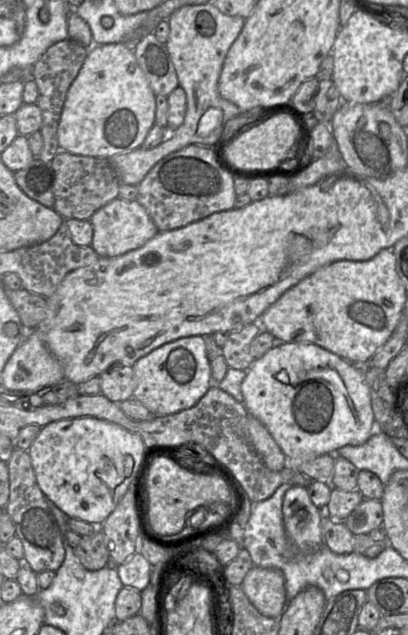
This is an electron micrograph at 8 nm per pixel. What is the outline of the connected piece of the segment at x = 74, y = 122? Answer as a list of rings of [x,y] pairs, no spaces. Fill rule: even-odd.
[[[93,45],[67,91],[57,130],[59,149],[104,159],[131,152],[142,145],[155,124],[155,109],[155,94],[132,46]]]

